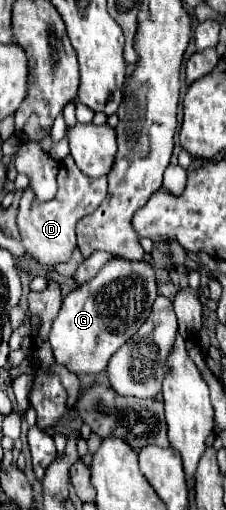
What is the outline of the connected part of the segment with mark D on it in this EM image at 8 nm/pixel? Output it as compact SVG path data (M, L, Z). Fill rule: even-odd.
M72 157L64 159L66 163L60 165L60 189L56 193L54 201L48 201L46 205L38 205L34 201L32 189L24 189L22 199L16 211L16 225L20 234L20 239L26 247L27 253L36 255L40 263L58 263L58 261L68 261L72 257L72 251L76 249L76 223L84 217L96 211L96 207L102 203L108 191L106 177L86 177L74 163Z

